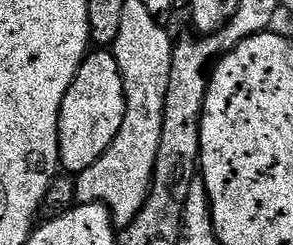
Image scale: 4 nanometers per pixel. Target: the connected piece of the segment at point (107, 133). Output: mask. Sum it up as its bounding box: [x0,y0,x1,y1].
[57,49,125,176]

